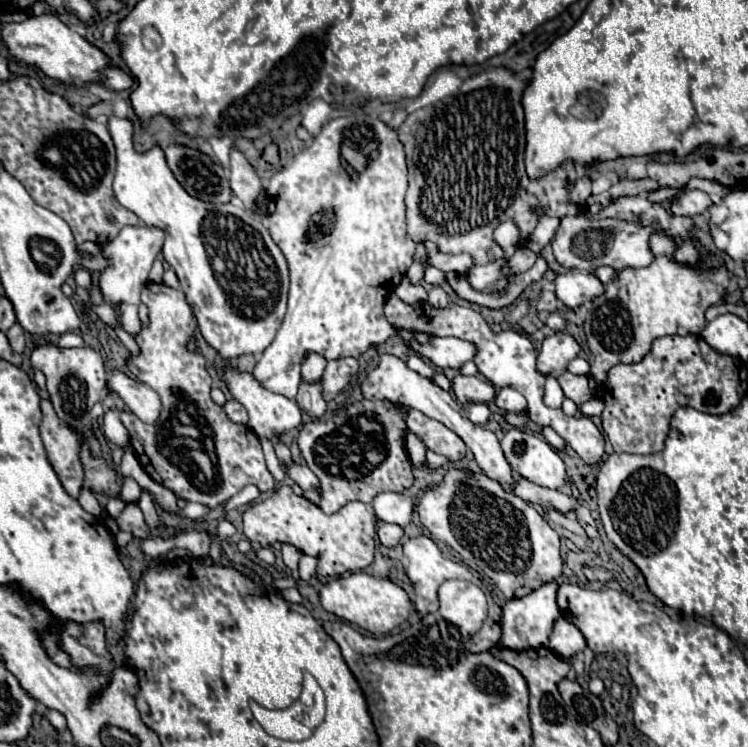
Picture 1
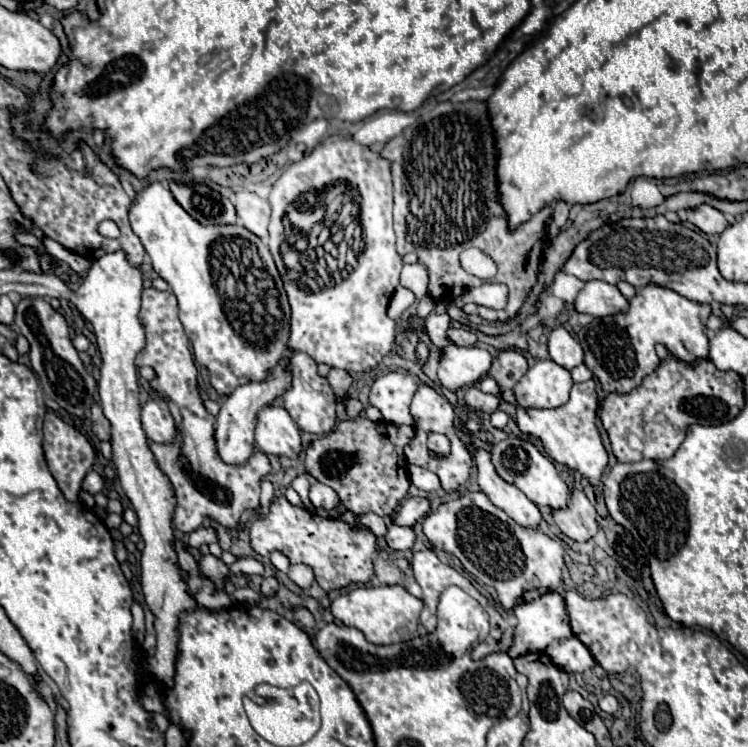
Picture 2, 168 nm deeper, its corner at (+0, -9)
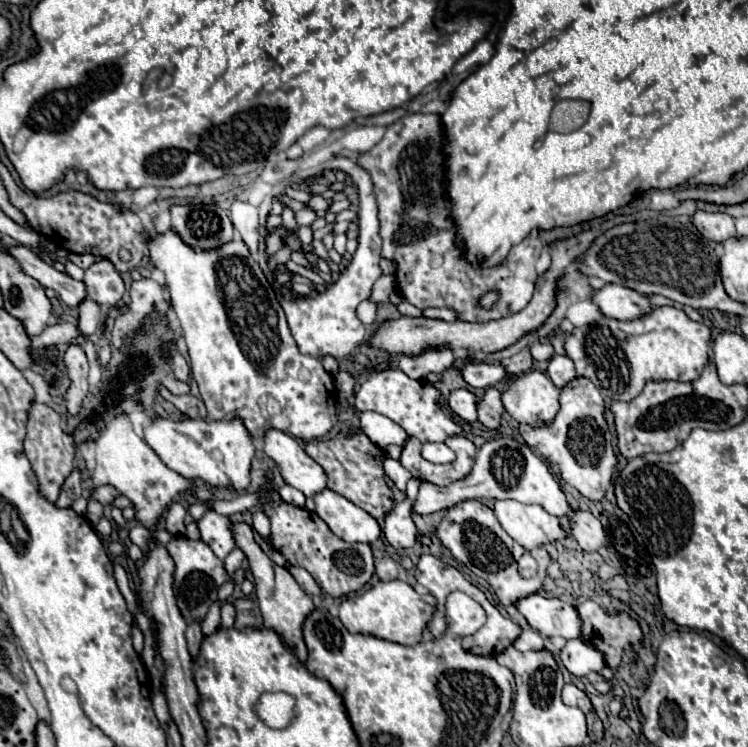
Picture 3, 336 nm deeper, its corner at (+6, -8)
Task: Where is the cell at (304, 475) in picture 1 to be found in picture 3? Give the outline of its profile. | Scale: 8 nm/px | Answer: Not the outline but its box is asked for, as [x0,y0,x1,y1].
[316,490,382,542]

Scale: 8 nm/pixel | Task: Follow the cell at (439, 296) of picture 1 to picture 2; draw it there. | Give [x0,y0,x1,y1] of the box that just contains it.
[426,311,450,349]

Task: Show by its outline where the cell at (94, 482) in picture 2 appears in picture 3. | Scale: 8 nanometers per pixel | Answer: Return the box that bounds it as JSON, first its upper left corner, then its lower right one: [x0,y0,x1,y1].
[54,470,82,508]

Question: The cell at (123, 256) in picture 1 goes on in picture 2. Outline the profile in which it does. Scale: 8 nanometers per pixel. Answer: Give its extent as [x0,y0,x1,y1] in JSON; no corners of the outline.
[70,251,196,687]

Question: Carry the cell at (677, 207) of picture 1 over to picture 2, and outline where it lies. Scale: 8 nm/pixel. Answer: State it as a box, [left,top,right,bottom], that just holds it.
[686,205,728,235]

